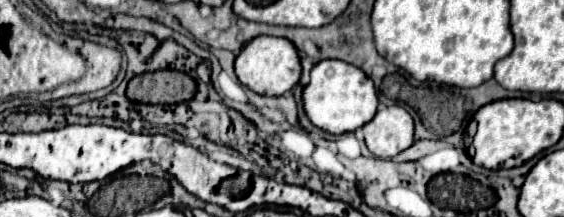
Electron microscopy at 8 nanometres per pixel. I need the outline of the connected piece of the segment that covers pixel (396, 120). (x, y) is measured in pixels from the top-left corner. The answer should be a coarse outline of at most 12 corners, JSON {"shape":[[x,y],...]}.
{"shape":[[379,106],[363,128],[377,158],[413,144],[413,118],[401,106]]}

